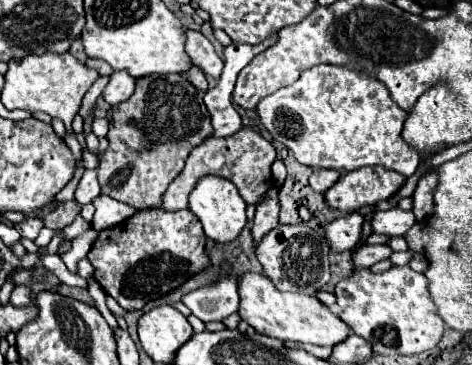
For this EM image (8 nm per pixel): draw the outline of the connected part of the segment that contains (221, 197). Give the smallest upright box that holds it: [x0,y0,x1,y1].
[188,174,246,244]

